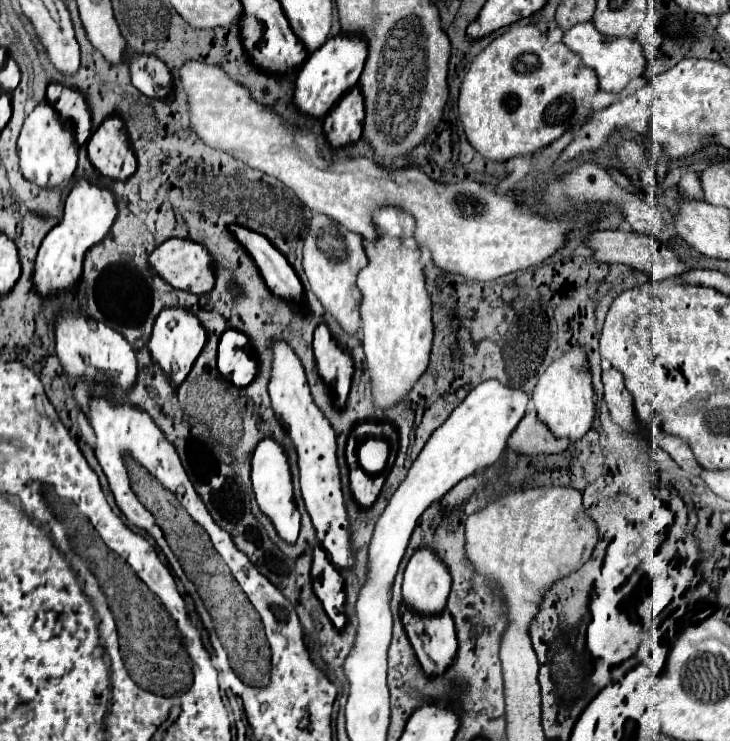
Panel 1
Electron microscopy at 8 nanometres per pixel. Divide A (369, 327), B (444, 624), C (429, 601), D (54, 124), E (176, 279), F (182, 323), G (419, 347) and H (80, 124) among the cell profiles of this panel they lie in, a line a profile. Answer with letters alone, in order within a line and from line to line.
A G
B
C
D
E
F
H

